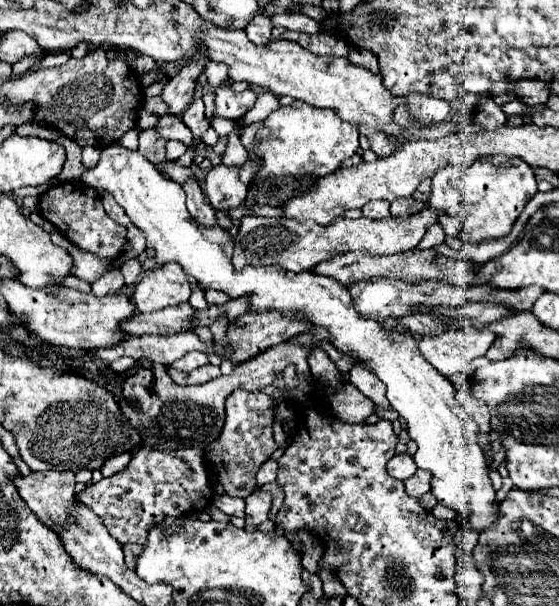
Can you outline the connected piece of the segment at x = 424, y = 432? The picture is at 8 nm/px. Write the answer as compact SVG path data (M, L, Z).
M115 142L115 144L107 146L107 150L101 150L99 164L95 168L87 170L81 176L81 180L95 190L105 190L105 192L113 194L113 198L125 208L131 222L145 234L147 248L151 248L155 252L157 264L167 264L167 262L181 264L183 270L187 274L191 274L205 290L209 290L209 288L221 290L221 292L229 294L231 298L239 298L239 296L249 294L251 306L253 306L255 312L259 312L259 310L281 310L287 316L305 316L315 326L325 326L331 334L331 344L335 348L351 354L359 362L367 362L369 368L375 372L375 376L387 386L387 400L391 402L393 410L397 410L399 418L405 420L407 432L409 432L411 440L415 440L415 444L417 444L417 452L413 456L415 464L433 474L431 492L437 498L437 502L447 506L447 508L453 508L457 514L465 514L469 528L475 530L477 534L481 534L483 530L493 526L493 522L499 518L499 502L497 502L495 488L489 480L487 460L483 458L483 450L477 444L477 436L475 436L477 428L471 428L471 432L465 432L465 422L459 418L459 402L455 398L453 384L445 376L441 376L421 356L421 352L417 348L417 340L411 334L387 330L383 324L379 324L375 320L361 318L353 308L353 302L351 302L347 288L337 284L329 276L319 276L319 274L313 274L313 272L295 274L295 272L283 270L281 266L259 266L259 268L245 266L241 272L235 272L233 266L231 266L231 256L233 256L231 236L219 226L211 228L211 230L199 226L185 208L185 192L183 192L181 184L177 184L175 180L165 176L153 162L149 162L139 152L123 148L121 144Z

